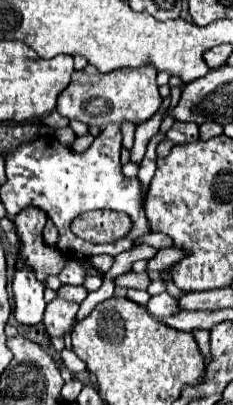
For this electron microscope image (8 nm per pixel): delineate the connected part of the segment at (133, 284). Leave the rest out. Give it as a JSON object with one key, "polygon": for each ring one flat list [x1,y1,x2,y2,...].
{"polygon":[[130,271,126,275,116,277,116,287,122,287,122,289,144,289,146,291,146,287,150,283,152,281,148,279,146,273,134,273,134,271]]}

